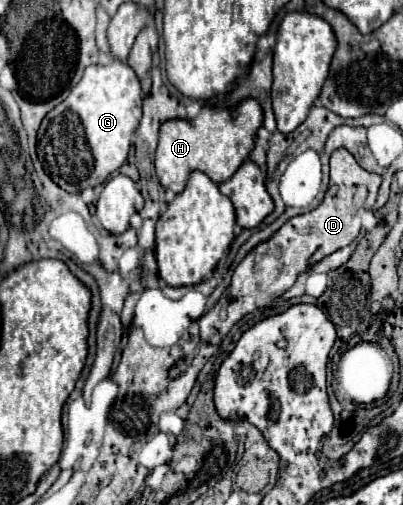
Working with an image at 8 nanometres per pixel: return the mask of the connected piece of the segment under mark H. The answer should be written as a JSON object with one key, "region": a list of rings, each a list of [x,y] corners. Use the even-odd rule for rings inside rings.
{"region":[[[246,99],[234,111],[204,105],[198,119],[192,123],[182,119],[166,121],[160,127],[160,141],[156,149],[156,175],[160,185],[174,193],[182,193],[192,171],[206,173],[218,185],[228,181],[254,149],[254,137],[262,121],[264,113],[256,99]]]}

